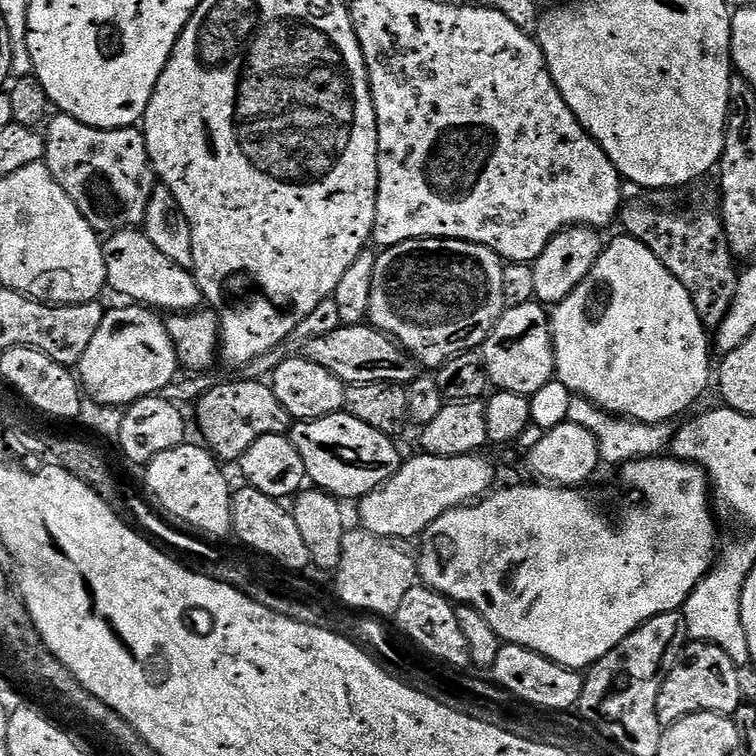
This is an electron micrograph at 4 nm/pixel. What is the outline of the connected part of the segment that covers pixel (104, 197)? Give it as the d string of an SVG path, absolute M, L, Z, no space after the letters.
M56 114L49 119L44 137L44 159L50 174L66 190L66 194L78 206L82 218L90 222L97 234L121 232L127 228L139 229L146 218L146 206L150 194L155 190L158 177L152 171L150 154L146 150L144 133L139 127L131 128L95 128L75 120L73 116Z

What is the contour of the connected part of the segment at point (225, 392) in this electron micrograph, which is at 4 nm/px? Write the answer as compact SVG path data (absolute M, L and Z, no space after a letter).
M228 380L225 384L216 384L206 389L196 404L199 439L220 462L239 462L258 438L266 438L266 434L285 435L293 423L286 406L278 402L278 394L274 394L271 383L264 381L263 384L260 380Z

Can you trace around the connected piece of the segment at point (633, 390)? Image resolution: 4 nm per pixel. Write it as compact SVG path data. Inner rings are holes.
M620 234L617 240L608 240L606 247L601 252L598 262L594 262L594 270L586 274L582 282L567 296L561 304L555 305L551 309L550 319L552 321L552 341L554 342L554 352L556 354L556 375L555 379L561 380L567 386L568 391L585 396L590 402L594 402L606 412L611 412L616 416L626 416L629 420L638 420L647 424L667 424L675 421L675 416L683 417L687 408L692 408L696 404L696 399L708 388L708 379L714 376L714 360L708 357L710 352L710 332L705 328L686 286L658 262L658 258L648 249L645 244L638 242L634 237L627 234Z

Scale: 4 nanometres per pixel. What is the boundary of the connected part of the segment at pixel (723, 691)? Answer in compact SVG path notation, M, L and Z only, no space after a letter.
M695 642L685 643L684 651L680 653L678 662L670 669L662 682L662 690L658 690L658 706L656 709L658 710L658 722L661 729L668 728L674 722L699 712L717 712L719 716L731 717L740 709L740 705L744 700L738 682L740 668L741 665L736 664L734 658L730 658L730 654L726 654L726 650L722 650L722 646Z

